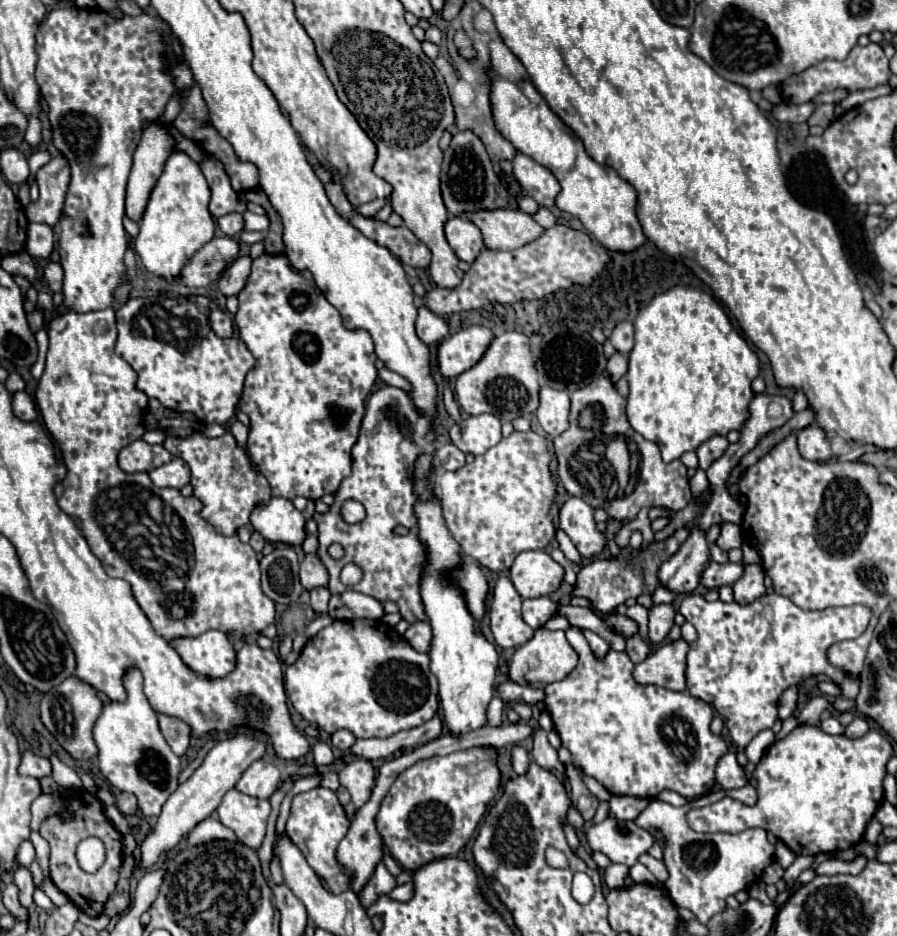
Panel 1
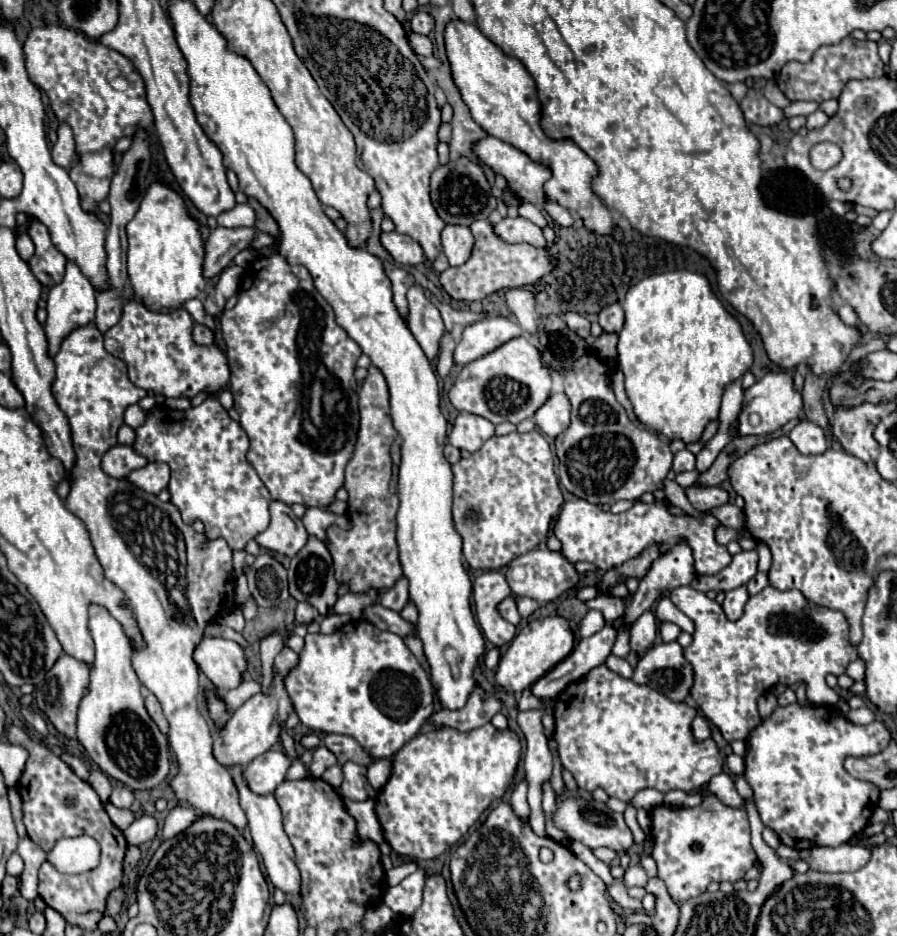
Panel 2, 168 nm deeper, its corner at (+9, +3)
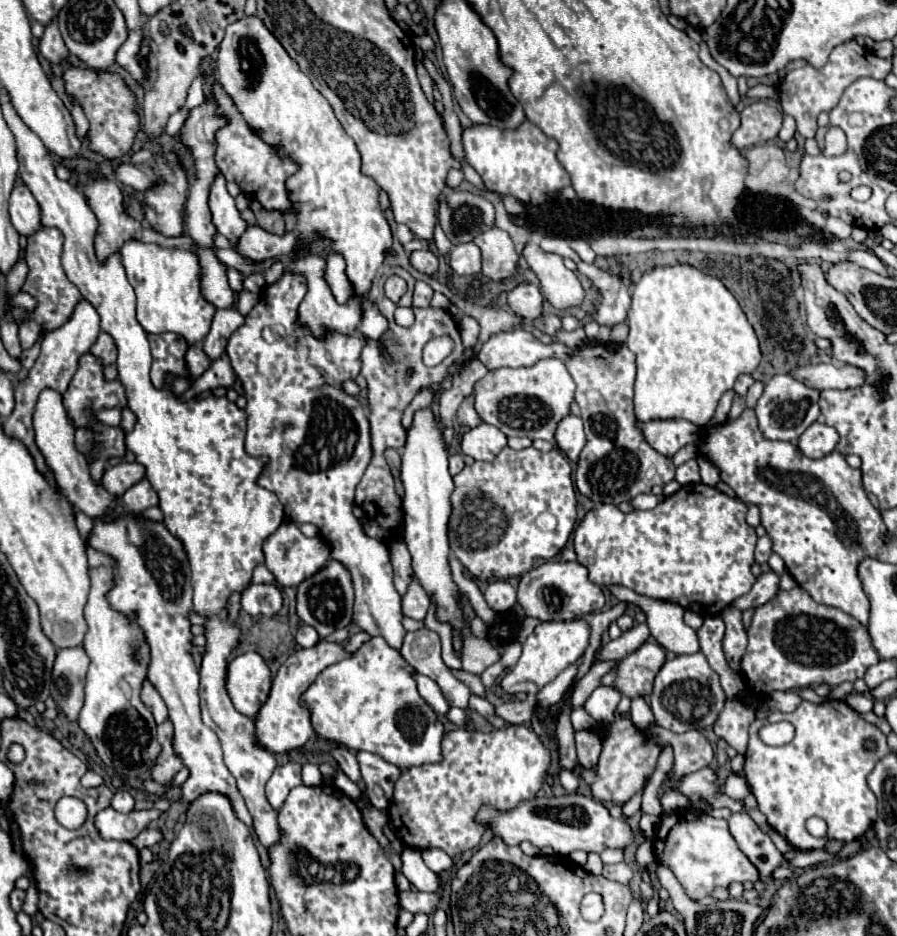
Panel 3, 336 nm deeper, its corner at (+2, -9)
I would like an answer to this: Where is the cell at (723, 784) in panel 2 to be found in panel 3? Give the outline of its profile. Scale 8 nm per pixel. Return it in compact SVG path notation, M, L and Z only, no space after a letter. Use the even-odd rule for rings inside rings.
M747 811L731 813L729 829L731 829L731 835L735 837L737 845L741 847L741 851L759 869L761 879L769 877L783 863L781 851L773 845L771 837L765 835L755 825L755 821L747 815Z

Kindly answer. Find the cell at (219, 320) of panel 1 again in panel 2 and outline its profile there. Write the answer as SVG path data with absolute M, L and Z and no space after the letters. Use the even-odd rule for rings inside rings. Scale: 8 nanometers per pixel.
M194 325L192 339L194 339L196 345L212 345L214 343L214 333L204 325Z

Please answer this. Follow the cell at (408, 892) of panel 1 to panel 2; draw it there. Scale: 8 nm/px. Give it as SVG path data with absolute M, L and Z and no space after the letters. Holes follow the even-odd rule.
M418 869L406 879L402 879L396 887L388 887L382 901L400 917L400 919L410 919L414 911L422 903L422 891L424 891L424 881L426 881L426 871Z

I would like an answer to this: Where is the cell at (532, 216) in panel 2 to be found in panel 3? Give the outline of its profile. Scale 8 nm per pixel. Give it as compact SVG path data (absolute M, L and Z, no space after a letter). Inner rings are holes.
M543 237L541 239L541 247L545 251L551 251L551 253L557 253L561 257L571 257L575 263L579 263L581 259L577 257L577 253L573 253L573 249L569 247L569 243L563 239L563 237Z

